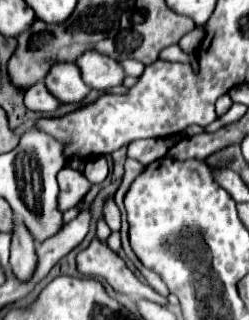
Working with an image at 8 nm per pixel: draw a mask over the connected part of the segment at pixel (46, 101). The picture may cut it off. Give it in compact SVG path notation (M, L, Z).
M35 82L29 92L25 92L25 106L35 112L55 112L59 110L61 102L47 90L43 82Z

